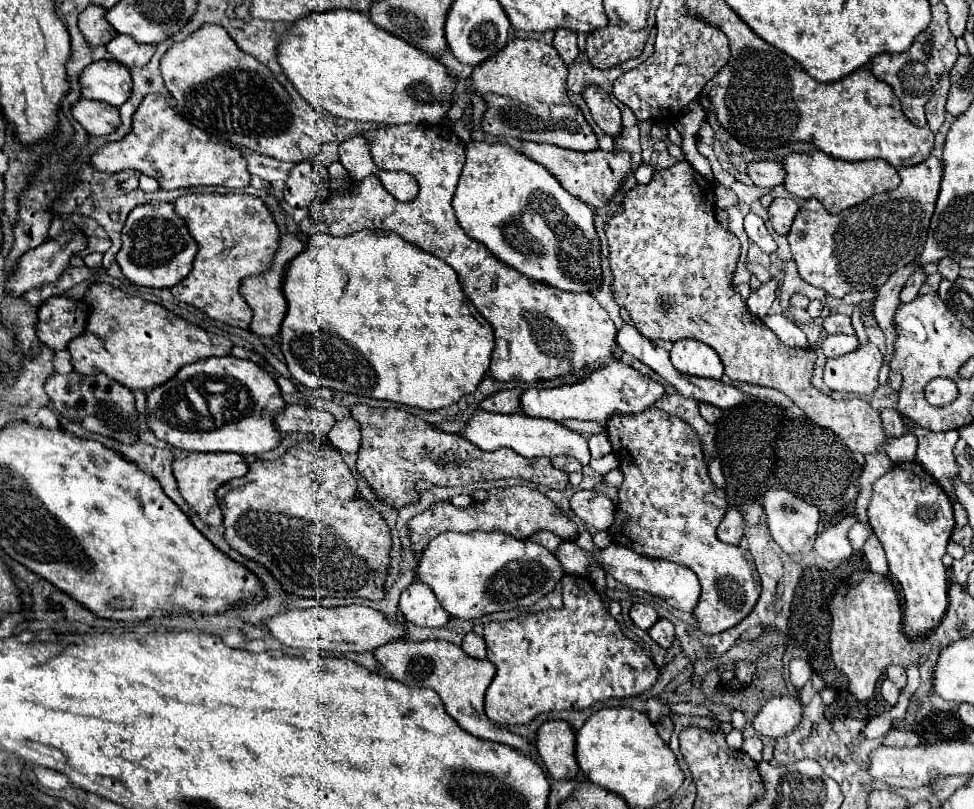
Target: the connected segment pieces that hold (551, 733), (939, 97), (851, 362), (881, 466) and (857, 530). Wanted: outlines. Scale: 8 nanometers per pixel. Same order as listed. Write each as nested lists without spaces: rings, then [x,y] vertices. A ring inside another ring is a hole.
[[[545,722],[537,730],[537,750],[545,768],[557,782],[579,776],[579,766],[575,762],[575,734],[567,722]]]
[[[945,76],[937,88],[937,92],[931,96],[931,100],[927,102],[927,120],[929,120],[929,128],[933,134],[939,132],[941,124],[945,122],[945,102],[947,102],[947,92],[949,92],[949,78]]]
[[[865,344],[851,354],[829,358],[825,364],[823,382],[833,392],[869,396],[879,386],[877,376],[881,364],[881,352],[873,344]]]
[[[877,450],[873,454],[865,454],[865,468],[863,468],[863,474],[861,474],[861,492],[857,496],[857,518],[859,520],[867,520],[865,510],[867,510],[869,498],[871,498],[873,482],[877,478],[885,476],[891,468],[893,468],[893,462],[881,450]]]
[[[857,520],[857,522],[851,526],[851,530],[849,530],[849,542],[851,542],[853,550],[861,550],[863,544],[867,542],[869,534],[871,534],[871,526],[869,526],[867,522],[859,522],[859,520]]]

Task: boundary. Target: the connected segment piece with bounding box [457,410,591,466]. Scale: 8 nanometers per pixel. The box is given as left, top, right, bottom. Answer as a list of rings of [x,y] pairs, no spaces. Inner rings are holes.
[[[477,410],[465,424],[463,430],[457,432],[461,438],[465,438],[467,442],[471,442],[473,446],[477,446],[479,450],[485,452],[493,452],[499,448],[511,448],[517,454],[525,456],[525,458],[537,458],[537,456],[573,456],[577,458],[583,466],[589,464],[591,454],[589,454],[589,446],[587,446],[587,438],[567,430],[563,424],[555,424],[555,422],[547,422],[543,418],[527,418],[525,414],[493,414],[493,412],[485,412],[485,410]]]

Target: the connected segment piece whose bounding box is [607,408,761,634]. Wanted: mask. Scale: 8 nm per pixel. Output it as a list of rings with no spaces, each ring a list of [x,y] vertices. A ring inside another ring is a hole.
[[[647,408],[637,414],[613,416],[607,422],[607,434],[613,446],[613,454],[619,458],[619,468],[625,476],[619,488],[617,502],[617,516],[623,518],[615,518],[611,528],[607,530],[611,542],[617,546],[627,546],[647,558],[671,560],[691,568],[703,588],[703,598],[699,600],[699,614],[695,614],[701,632],[719,634],[737,626],[755,608],[761,594],[761,582],[759,574],[755,572],[755,564],[751,562],[751,554],[741,546],[723,544],[715,534],[727,512],[727,496],[725,490],[719,490],[707,474],[707,462],[703,458],[697,432],[673,414],[661,412],[657,408]]]

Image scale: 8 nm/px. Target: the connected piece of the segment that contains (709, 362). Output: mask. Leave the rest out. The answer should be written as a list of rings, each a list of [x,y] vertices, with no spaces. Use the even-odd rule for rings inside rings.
[[[677,340],[671,350],[673,366],[689,376],[715,378],[723,376],[723,364],[707,344],[699,340]]]

